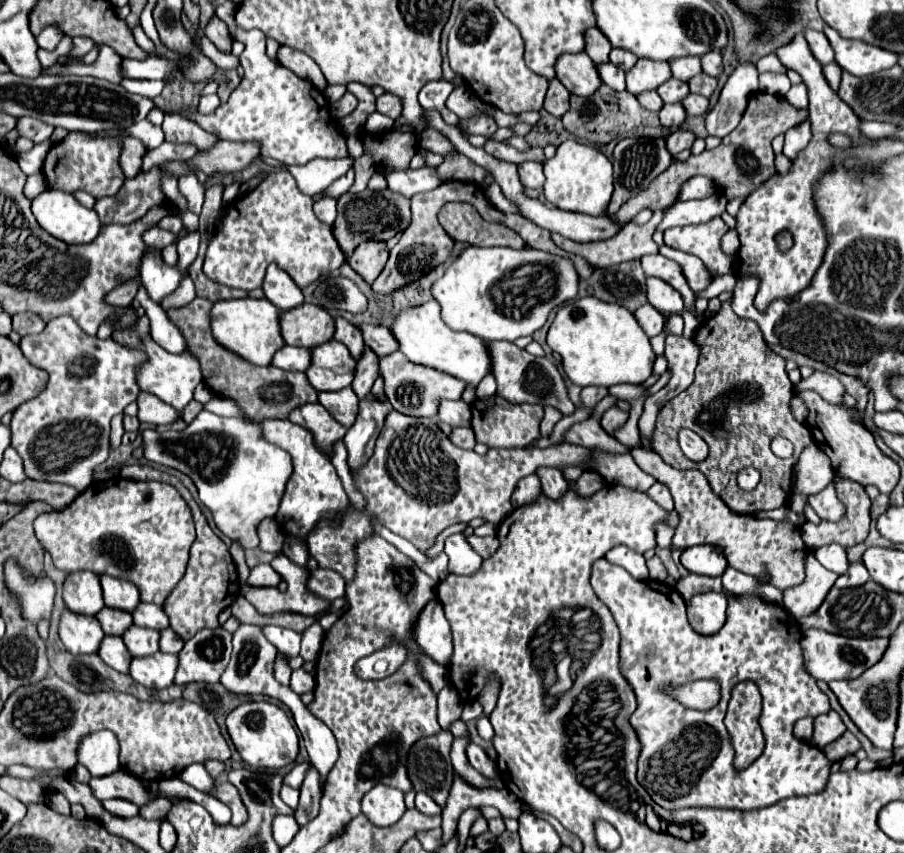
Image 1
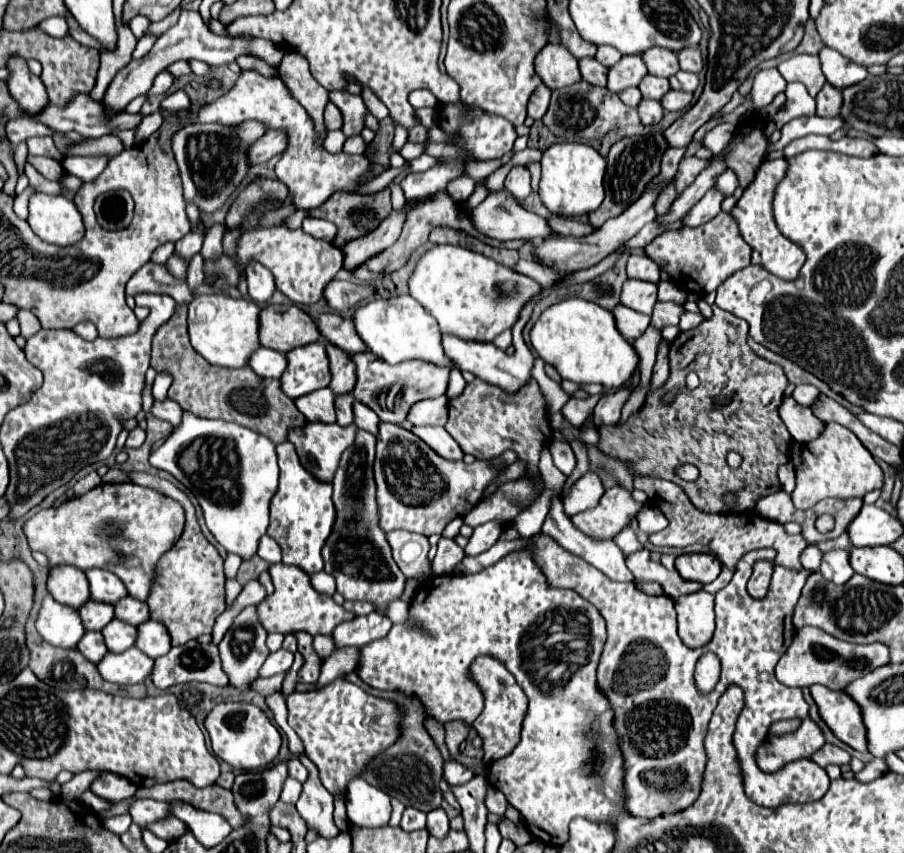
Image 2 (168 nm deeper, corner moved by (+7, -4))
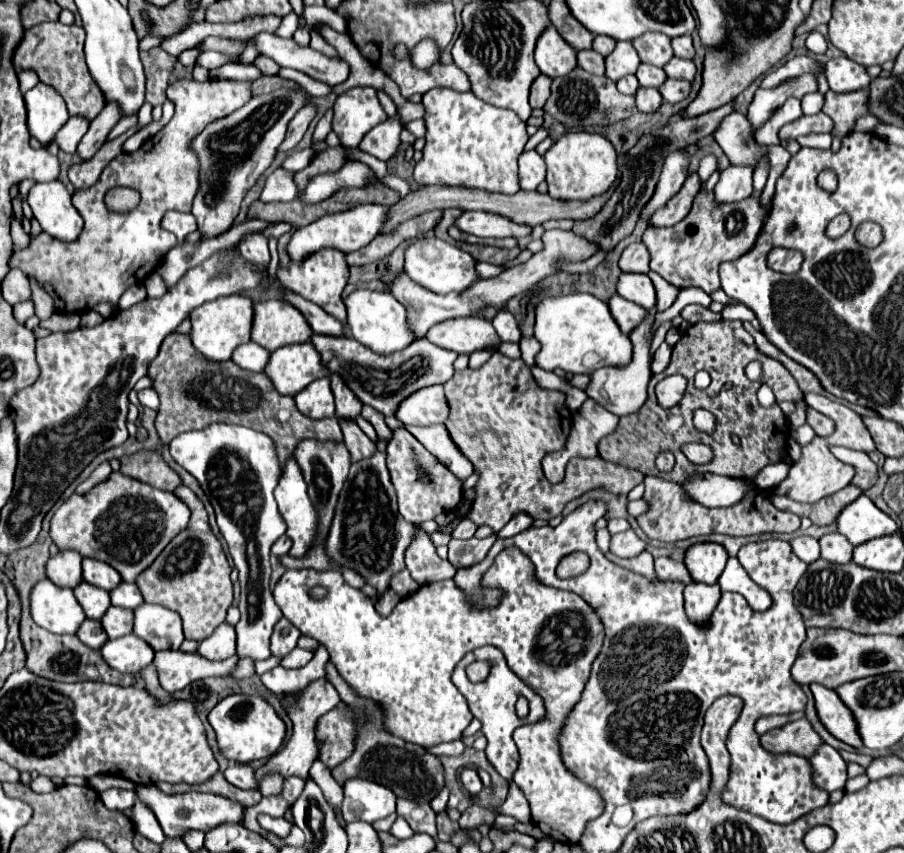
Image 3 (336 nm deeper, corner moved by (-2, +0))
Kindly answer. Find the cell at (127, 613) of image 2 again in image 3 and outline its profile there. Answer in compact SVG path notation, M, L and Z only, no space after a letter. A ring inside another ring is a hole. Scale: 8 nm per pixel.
M124 580L110 592L110 596L112 596L112 604L114 604L114 606L130 608L130 610L134 610L136 606L140 606L140 604L144 602L142 596L140 596L138 586L136 586L136 584L128 584L128 582L124 582Z

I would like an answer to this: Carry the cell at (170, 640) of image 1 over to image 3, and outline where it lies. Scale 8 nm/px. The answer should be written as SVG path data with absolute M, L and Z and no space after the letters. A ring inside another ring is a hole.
M146 602L134 608L134 634L146 640L156 652L178 650L184 640L180 616L164 606Z

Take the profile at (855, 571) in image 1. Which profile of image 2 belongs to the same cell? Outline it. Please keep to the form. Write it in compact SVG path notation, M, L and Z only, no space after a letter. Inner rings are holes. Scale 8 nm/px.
M831 550L823 554L823 564L821 564L821 574L825 580L831 580L833 584L845 584L855 570L849 564L849 552L845 550Z

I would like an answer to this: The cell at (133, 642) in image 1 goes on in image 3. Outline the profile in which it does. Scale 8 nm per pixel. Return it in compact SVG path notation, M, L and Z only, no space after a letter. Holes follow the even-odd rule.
M108 608L108 612L100 618L102 628L110 638L120 638L132 632L132 610L126 608Z

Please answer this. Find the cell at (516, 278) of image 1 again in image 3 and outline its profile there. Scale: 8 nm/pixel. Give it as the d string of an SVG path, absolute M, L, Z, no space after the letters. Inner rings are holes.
M422 236L416 242L412 242L404 252L404 272L416 284L420 284L426 290L436 292L436 294L466 290L470 284L474 284L478 280L474 266L476 266L476 260L468 252L464 252L436 236Z

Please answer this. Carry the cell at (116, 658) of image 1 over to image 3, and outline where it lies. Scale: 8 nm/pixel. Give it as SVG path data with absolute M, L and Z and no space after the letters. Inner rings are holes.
M88 618L84 620L84 624L80 624L76 636L78 636L88 648L94 648L94 650L98 650L98 648L108 640L102 624L100 624L98 620L88 620Z

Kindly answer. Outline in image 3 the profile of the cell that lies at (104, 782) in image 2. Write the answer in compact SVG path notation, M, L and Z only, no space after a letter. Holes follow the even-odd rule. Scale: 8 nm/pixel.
M112 788L112 790L102 792L100 798L102 798L102 802L104 802L106 808L124 812L124 810L128 810L128 808L134 806L134 798L136 798L136 794L134 794L132 790L116 790L116 788Z

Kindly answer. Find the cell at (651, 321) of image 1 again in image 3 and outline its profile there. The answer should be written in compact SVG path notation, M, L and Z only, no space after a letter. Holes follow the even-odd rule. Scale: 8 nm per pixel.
M618 294L612 296L612 300L608 300L608 308L624 334L632 332L640 324L640 320L644 320L646 316L646 310L642 306L636 306L634 302L620 298Z

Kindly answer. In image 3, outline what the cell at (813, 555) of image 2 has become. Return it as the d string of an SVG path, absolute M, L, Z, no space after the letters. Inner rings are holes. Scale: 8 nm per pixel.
M810 536L792 538L792 540L790 540L790 546L792 546L792 552L794 552L800 560L814 562L814 560L820 558L820 544L818 544L818 540L814 540L814 538L810 538Z

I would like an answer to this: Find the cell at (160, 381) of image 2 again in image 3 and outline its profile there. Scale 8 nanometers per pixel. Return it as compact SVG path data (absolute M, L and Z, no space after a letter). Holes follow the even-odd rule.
M146 388L146 390L138 392L138 400L140 400L140 404L142 404L142 406L152 408L152 410L156 410L156 408L158 408L158 404L160 404L158 394L156 394L152 388Z

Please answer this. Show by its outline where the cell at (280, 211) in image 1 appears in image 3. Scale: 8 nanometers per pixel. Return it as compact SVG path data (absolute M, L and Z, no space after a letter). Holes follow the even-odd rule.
M320 250L304 260L304 264L290 262L290 270L278 268L278 280L284 288L292 290L294 294L300 294L302 298L318 304L324 308L330 316L336 316L346 326L346 308L342 302L342 290L348 282L348 264L344 260L344 254L338 250Z

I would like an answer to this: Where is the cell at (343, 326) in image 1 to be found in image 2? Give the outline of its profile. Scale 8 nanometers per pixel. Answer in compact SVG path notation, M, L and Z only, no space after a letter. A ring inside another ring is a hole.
M327 342L323 344L327 348L327 356L331 362L331 374L333 374L329 388L335 394L351 392L355 386L355 364L351 364L351 354L343 352L341 348L335 348L333 344L327 344Z

